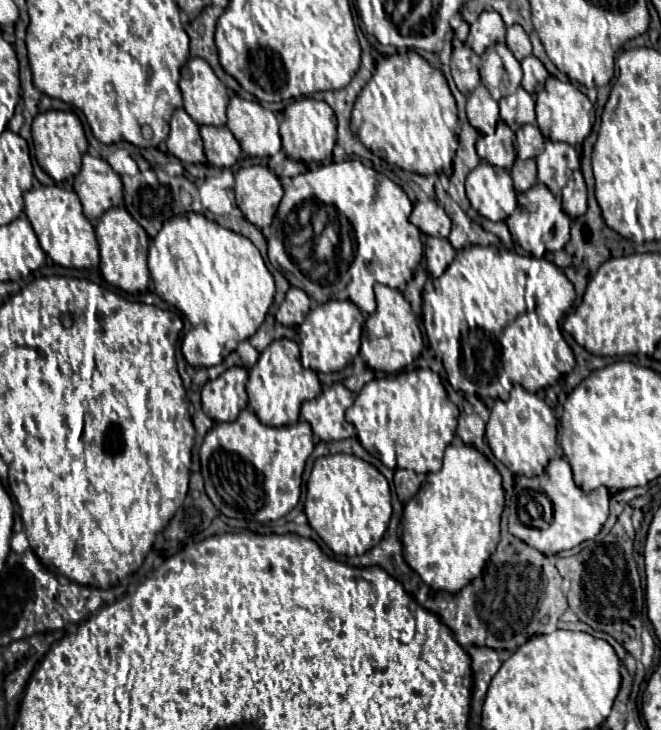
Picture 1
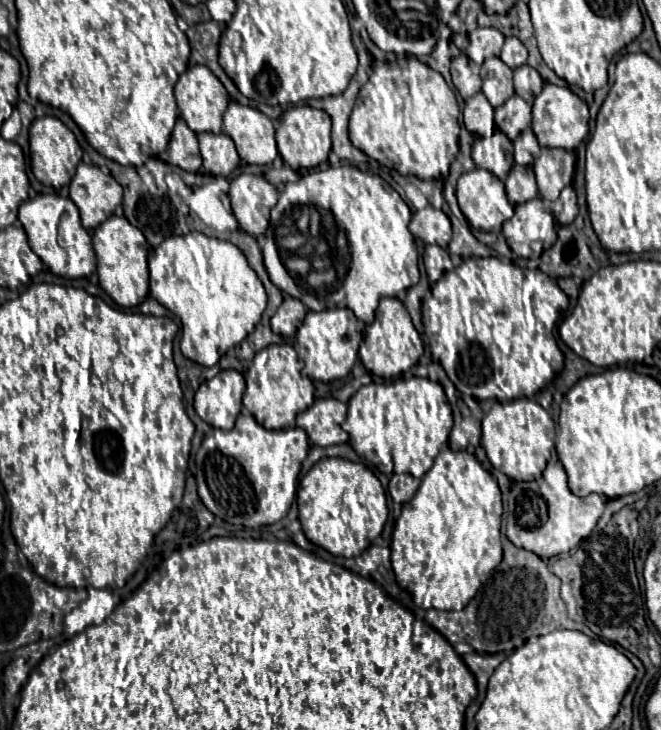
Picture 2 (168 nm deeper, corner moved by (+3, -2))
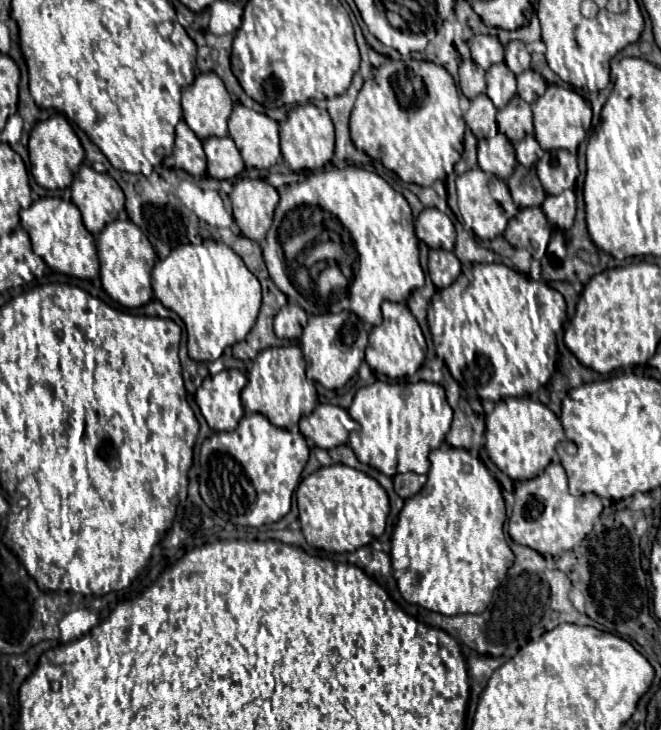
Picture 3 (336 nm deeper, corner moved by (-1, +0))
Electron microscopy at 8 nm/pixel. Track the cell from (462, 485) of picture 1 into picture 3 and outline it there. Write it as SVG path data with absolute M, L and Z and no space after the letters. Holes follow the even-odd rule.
M438 447L430 453L430 463L426 485L414 497L404 501L392 535L390 559L398 581L398 591L408 603L420 605L434 613L482 613L490 603L494 589L504 581L514 563L514 553L506 543L504 532L506 511L502 489L486 465L472 457L466 449Z

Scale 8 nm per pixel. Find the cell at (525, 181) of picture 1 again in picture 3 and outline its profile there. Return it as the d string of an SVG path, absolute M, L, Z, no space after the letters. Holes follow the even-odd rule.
M518 165L512 173L512 177L506 181L514 199L514 205L518 209L526 209L526 207L540 207L542 201L546 199L544 187L536 175L534 167L524 169L522 165Z

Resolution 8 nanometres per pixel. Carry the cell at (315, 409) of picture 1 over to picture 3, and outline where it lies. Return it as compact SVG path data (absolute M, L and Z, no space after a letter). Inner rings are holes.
M330 403L318 405L310 415L300 419L300 433L312 439L320 449L334 449L348 441L350 431L358 425L348 417L348 411Z

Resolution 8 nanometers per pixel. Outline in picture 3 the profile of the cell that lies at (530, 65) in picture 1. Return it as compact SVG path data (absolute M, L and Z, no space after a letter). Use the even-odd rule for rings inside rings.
M532 69L520 73L516 79L518 79L518 95L528 103L534 103L546 91L544 77Z

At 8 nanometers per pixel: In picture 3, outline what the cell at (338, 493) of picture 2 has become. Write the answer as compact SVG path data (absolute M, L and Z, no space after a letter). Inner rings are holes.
M348 465L320 467L302 479L296 491L298 521L308 545L330 553L354 553L380 537L390 511L388 495L380 483Z

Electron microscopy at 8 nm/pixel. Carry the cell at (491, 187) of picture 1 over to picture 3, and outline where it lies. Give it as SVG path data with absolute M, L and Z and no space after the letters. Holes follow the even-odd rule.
M468 169L456 179L458 189L458 209L464 219L464 225L474 231L480 239L496 239L506 229L508 219L512 219L518 213L518 207L512 203L512 197L508 193L508 185L500 181L498 177L492 177L490 173L484 173L482 169Z

